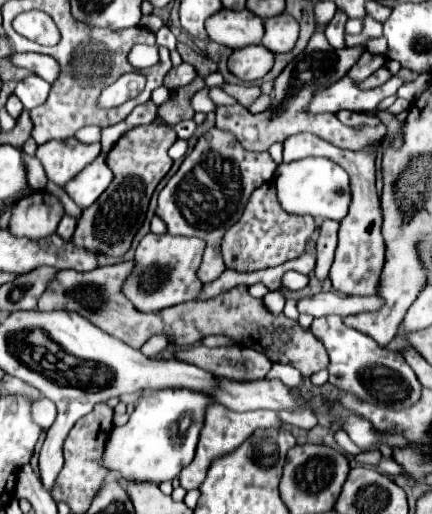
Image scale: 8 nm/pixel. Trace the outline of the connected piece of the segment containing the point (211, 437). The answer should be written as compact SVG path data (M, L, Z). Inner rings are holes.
M213 404L209 406L209 410L205 410L205 428L201 428L201 442L197 444L197 454L193 458L193 462L189 466L185 466L185 470L181 470L179 474L179 482L185 490L193 490L199 488L199 484L203 482L207 468L211 464L213 458L223 456L233 452L237 446L241 446L257 428L269 428L269 426L281 426L279 416L271 410L253 410L253 412L231 412L221 404Z

